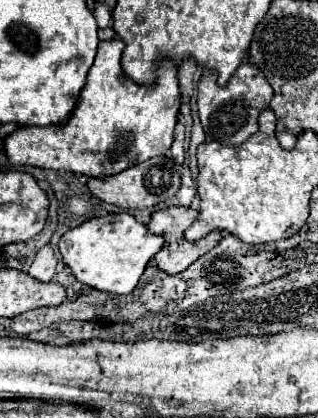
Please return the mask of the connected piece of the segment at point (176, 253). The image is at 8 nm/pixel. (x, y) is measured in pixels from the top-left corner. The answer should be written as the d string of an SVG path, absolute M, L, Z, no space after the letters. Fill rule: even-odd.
M168 207L168 209L160 209L160 211L156 211L156 213L152 215L152 219L150 219L150 223L148 223L148 229L150 229L152 233L164 237L164 247L162 247L162 249L156 253L156 257L154 257L156 263L158 263L158 267L160 267L162 271L166 271L166 273L170 273L170 275L182 273L188 265L192 265L200 255L208 253L208 251L220 241L220 231L212 231L212 233L208 233L204 239L194 241L194 243L186 241L186 239L184 239L184 231L194 223L194 219L196 219L196 211L194 211L194 209L188 209L188 207Z

